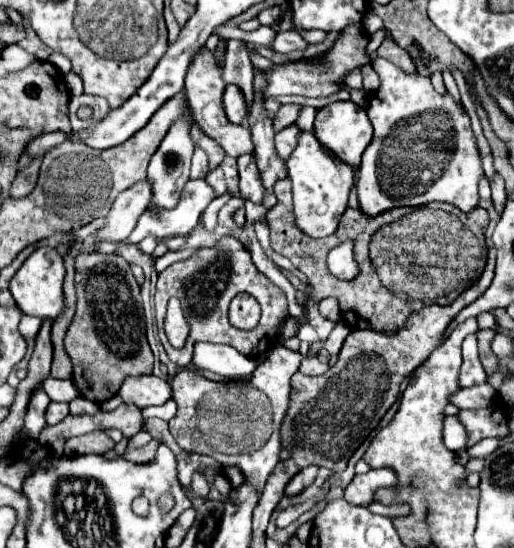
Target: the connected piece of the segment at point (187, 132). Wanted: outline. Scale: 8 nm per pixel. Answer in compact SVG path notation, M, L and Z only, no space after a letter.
M185 112L185 116L181 116L179 120L171 124L167 136L159 144L157 152L153 154L149 172L147 172L149 182L153 182L153 202L151 204L157 204L161 208L169 208L177 204L177 198L181 196L181 186L185 186L185 182L189 180L189 164L191 164L191 156L195 150L195 144L191 140L191 126L193 126L193 120L189 112Z

